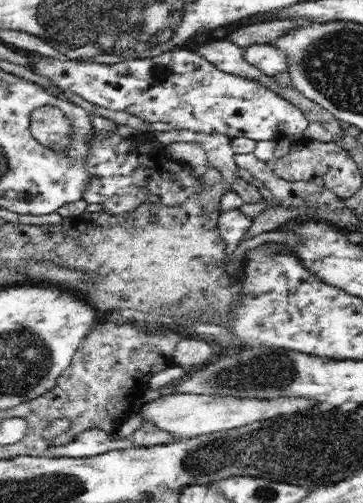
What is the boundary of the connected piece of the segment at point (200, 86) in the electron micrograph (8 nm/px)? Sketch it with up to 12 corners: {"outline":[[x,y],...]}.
{"outline":[[177,48],[115,64],[29,54],[63,92],[257,142],[310,116]]}

